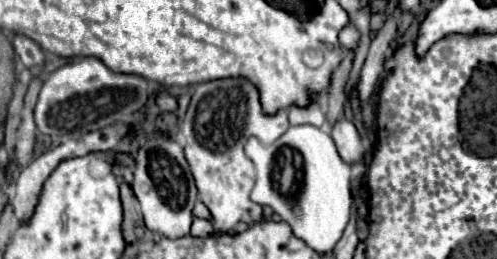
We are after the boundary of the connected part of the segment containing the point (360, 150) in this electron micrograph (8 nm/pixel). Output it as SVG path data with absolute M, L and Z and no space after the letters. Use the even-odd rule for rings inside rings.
M339 119L331 127L331 139L335 141L337 151L345 163L357 163L365 157L365 147L361 145L361 137L353 121Z

